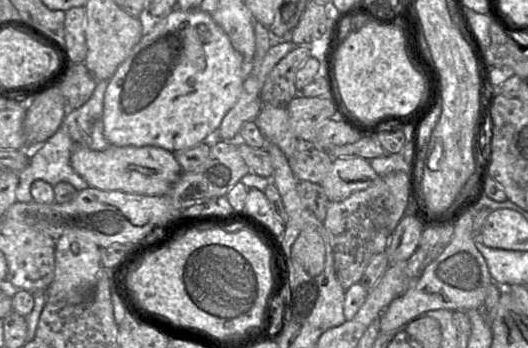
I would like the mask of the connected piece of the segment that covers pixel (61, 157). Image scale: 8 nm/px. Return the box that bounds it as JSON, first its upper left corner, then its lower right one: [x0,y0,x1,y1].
[16,80,110,203]

